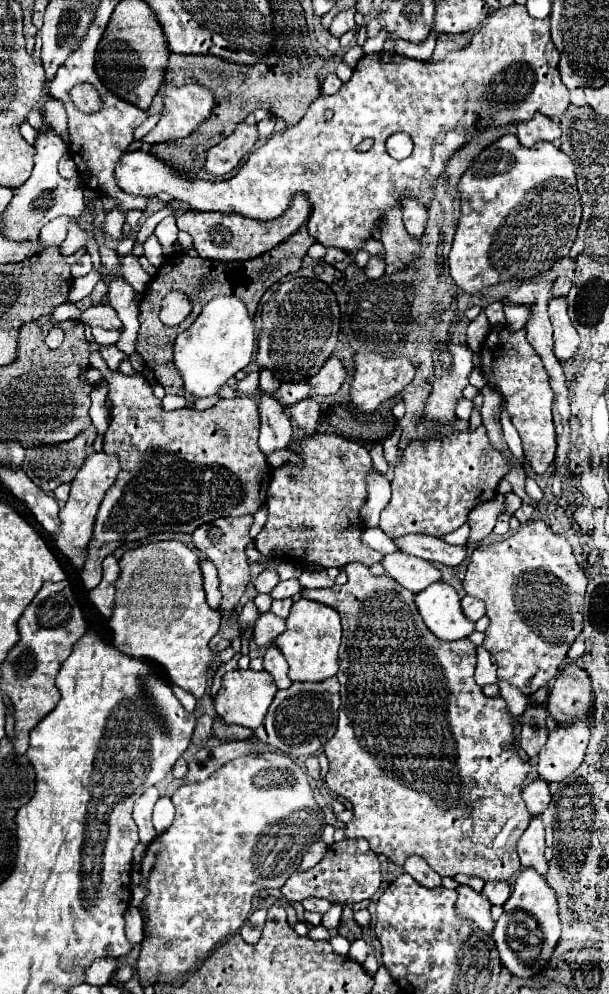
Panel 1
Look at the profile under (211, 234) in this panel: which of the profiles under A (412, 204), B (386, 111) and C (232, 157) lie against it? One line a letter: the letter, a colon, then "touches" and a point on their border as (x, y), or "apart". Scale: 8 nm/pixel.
A: apart
B: touches (259, 218)
C: apart

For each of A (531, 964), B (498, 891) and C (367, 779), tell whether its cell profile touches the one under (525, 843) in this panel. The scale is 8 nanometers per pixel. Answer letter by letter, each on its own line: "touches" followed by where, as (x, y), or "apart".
A: touches (535, 869)
B: apart
C: touches (517, 842)

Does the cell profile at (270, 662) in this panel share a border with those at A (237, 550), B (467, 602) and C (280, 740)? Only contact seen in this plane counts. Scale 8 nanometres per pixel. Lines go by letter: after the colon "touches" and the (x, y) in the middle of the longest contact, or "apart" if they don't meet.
A: apart
B: apart
C: touches (285, 688)

